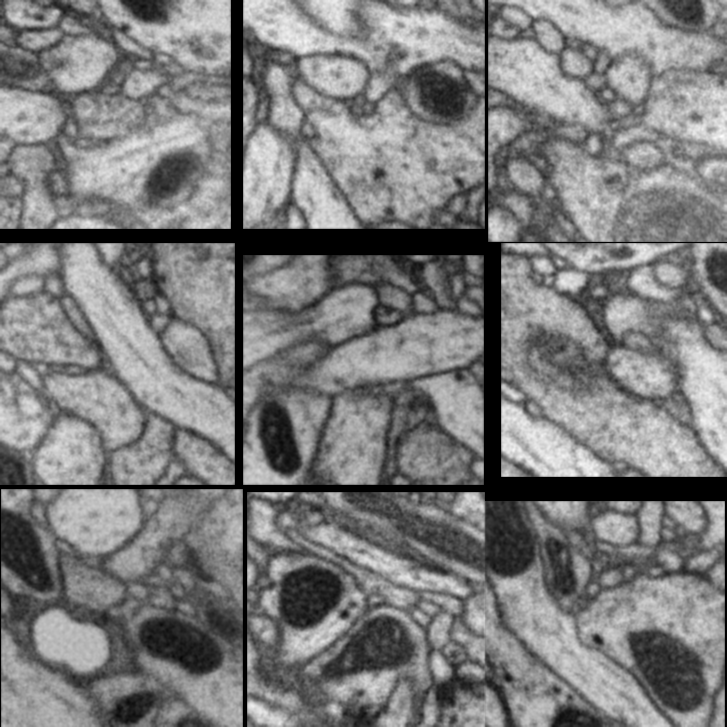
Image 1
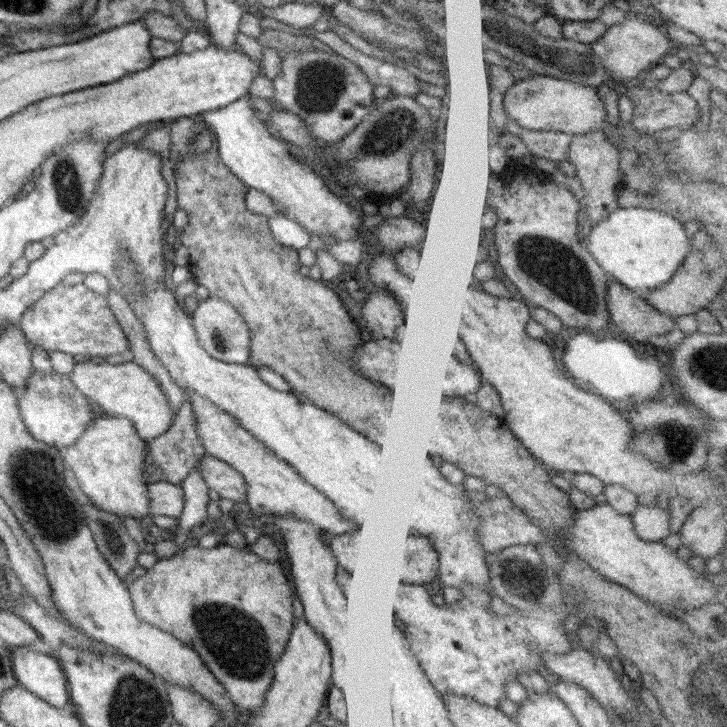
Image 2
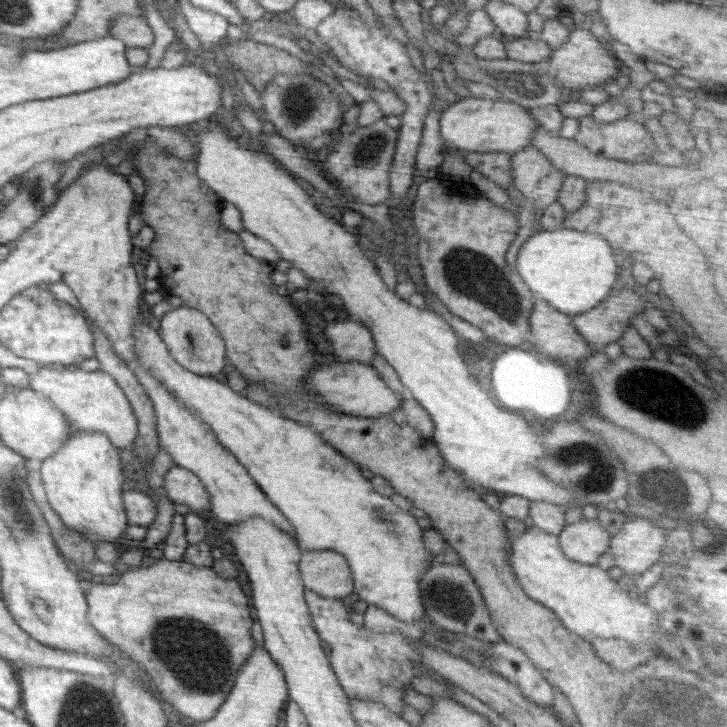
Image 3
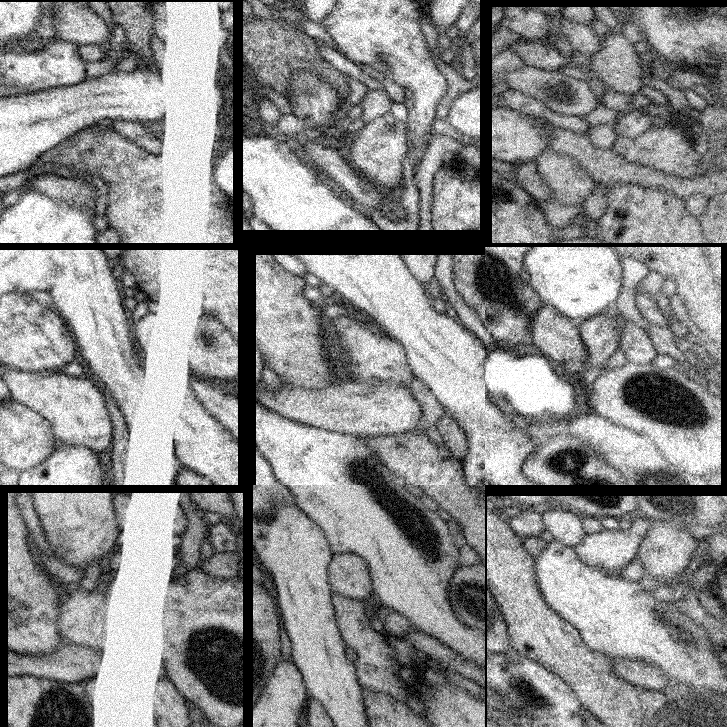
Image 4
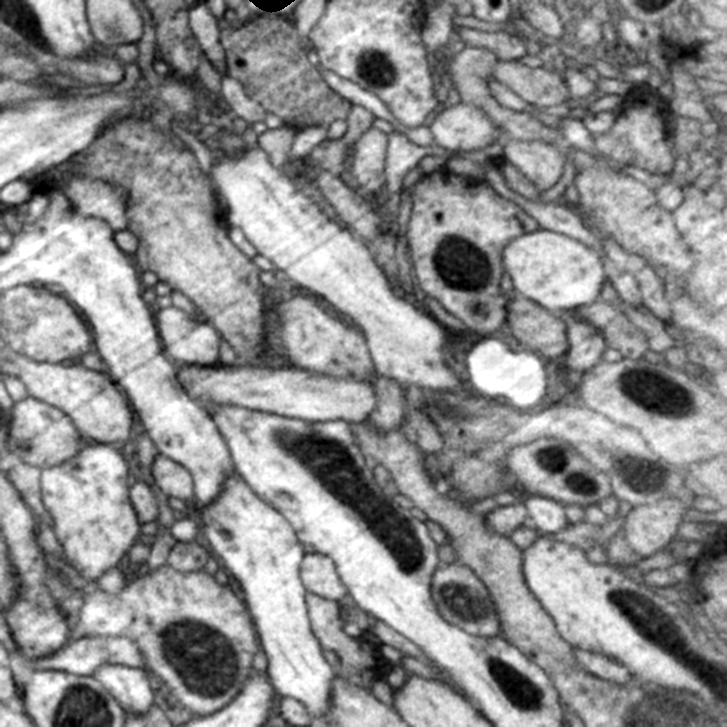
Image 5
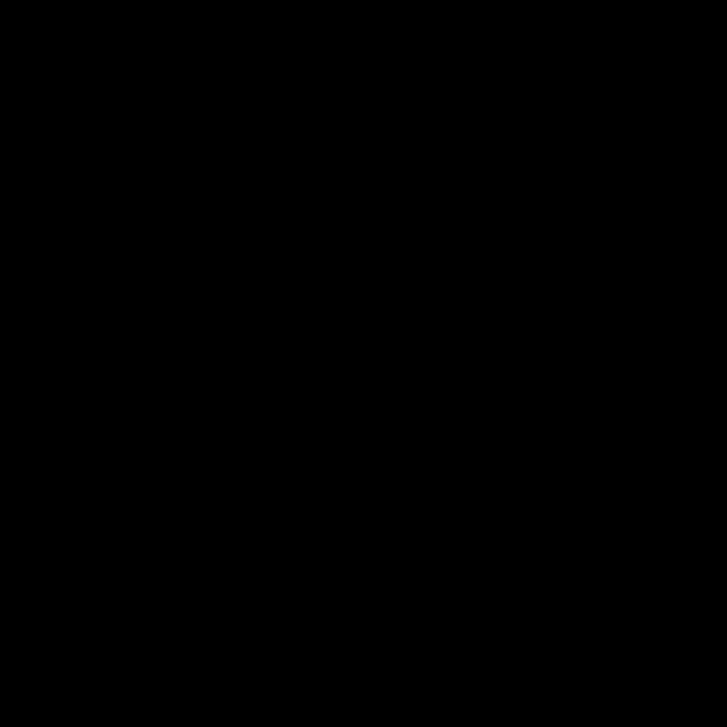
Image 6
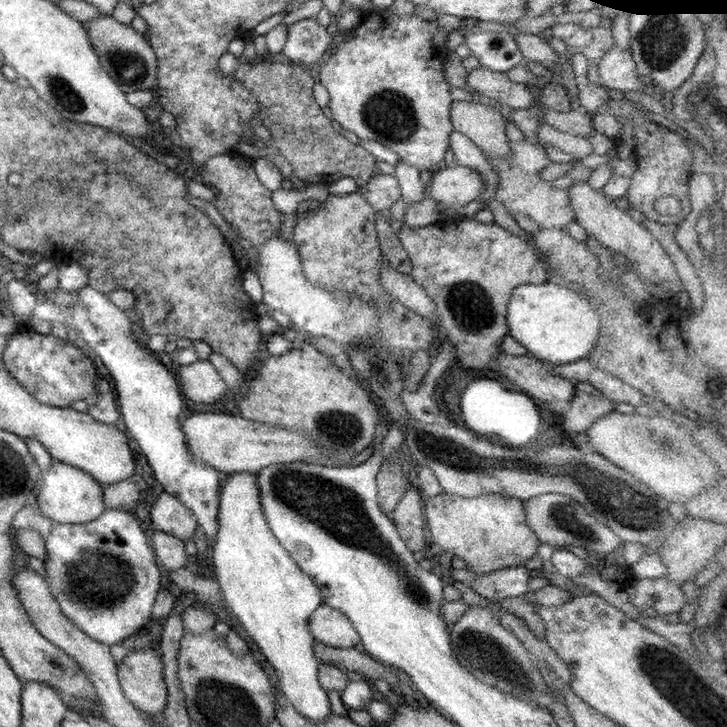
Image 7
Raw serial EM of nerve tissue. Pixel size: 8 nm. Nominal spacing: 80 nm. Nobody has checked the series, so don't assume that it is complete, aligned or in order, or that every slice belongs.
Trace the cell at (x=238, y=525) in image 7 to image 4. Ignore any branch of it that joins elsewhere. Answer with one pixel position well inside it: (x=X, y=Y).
(x=296, y=554)

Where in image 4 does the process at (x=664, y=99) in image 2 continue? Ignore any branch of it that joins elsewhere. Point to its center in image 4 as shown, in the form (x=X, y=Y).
(x=668, y=150)

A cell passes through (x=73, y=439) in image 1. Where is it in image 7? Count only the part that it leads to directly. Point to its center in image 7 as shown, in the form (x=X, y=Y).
(x=103, y=577)

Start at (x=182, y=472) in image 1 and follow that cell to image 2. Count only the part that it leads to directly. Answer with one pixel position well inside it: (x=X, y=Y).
(x=195, y=491)

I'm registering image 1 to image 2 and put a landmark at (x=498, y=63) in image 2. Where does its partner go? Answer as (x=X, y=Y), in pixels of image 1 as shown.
(x=447, y=572)

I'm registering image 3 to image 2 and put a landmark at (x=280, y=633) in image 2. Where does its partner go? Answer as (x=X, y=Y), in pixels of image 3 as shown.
(x=238, y=648)

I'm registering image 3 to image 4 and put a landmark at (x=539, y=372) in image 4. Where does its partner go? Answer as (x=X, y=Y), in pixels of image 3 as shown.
(x=529, y=366)

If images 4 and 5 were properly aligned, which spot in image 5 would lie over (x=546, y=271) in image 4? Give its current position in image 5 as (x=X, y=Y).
(x=532, y=265)

